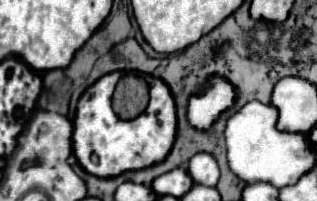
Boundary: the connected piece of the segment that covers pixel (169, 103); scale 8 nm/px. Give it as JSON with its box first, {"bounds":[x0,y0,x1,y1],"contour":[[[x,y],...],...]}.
{"bounds":[73,71,175,179],"contour":[[[121,71],[109,73],[95,81],[79,99],[75,121],[73,121],[73,153],[79,165],[95,177],[111,179],[125,171],[139,171],[151,165],[161,163],[173,147],[175,139],[175,101],[171,97],[169,87],[155,79],[151,85],[151,101],[146,111],[143,111],[133,121],[121,121],[111,109],[111,95],[121,77]]]}

